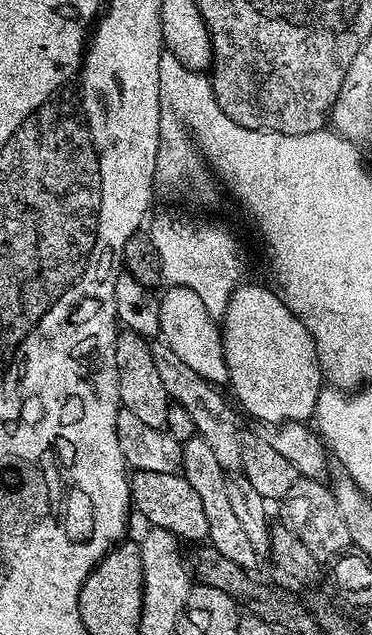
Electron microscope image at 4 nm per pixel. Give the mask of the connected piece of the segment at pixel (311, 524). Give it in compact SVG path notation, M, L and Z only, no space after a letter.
M311 477L297 479L294 487L290 487L290 491L286 491L286 495L278 503L278 509L280 509L278 521L279 524L289 528L312 555L318 557L321 562L328 563L341 556L352 545L352 540L350 539L350 530L346 528L346 522L342 520L342 515L338 508L338 499L334 499L331 488L327 484L323 485L324 483L323 480Z

